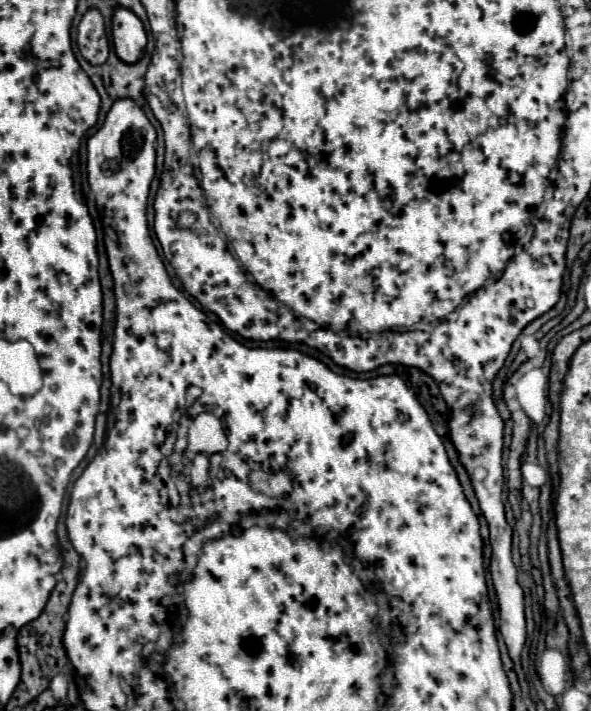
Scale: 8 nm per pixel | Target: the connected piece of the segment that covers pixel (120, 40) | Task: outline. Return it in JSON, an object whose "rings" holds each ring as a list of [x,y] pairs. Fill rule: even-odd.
{"rings":[[[122,6],[114,10],[112,38],[120,60],[138,62],[142,58],[146,48],[146,32],[144,32],[144,24],[132,10]]]}

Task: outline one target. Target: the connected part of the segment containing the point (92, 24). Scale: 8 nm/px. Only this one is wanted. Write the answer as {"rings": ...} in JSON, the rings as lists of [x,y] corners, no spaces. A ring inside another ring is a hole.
{"rings":[[[90,8],[78,26],[78,50],[90,64],[104,64],[110,52],[102,14]]]}

